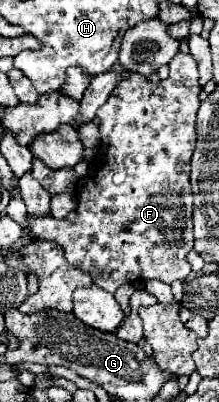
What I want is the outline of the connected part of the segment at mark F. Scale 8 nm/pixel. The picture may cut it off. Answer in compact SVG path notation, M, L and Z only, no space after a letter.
M178 53L172 61L170 61L170 77L166 81L160 81L160 83L150 83L146 77L138 75L138 73L130 73L128 79L120 81L114 91L110 93L108 101L98 109L98 127L100 127L100 147L98 147L98 153L96 153L96 159L90 161L90 167L88 167L88 175L80 179L78 183L78 189L76 191L76 199L78 199L78 205L76 205L76 213L78 213L78 219L76 223L70 223L70 221L59 221L51 215L44 217L28 217L28 229L38 237L38 239L48 239L48 241L54 241L56 245L60 245L64 249L64 257L66 261L92 275L92 281L94 285L114 293L120 285L124 283L134 283L138 279L160 279L164 283L172 283L172 281L184 281L186 275L190 273L190 263L186 261L186 255L188 251L192 251L192 245L194 245L194 235L192 235L192 191L190 191L190 157L192 157L192 151L194 151L194 145L196 145L196 113L198 113L198 107L200 107L200 99L198 99L198 93L200 93L200 85L198 85L198 65L196 61L190 57L190 53Z

